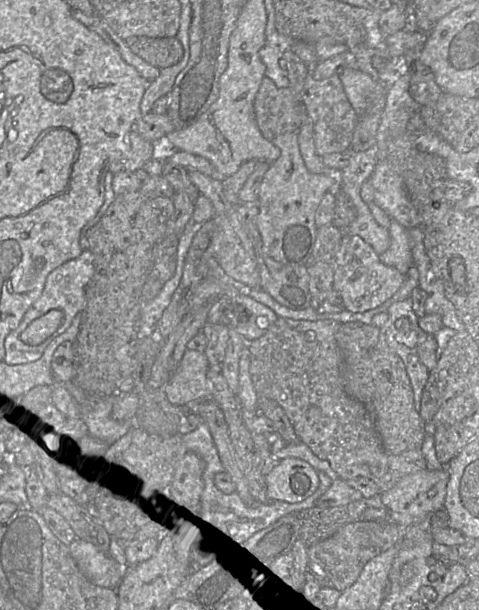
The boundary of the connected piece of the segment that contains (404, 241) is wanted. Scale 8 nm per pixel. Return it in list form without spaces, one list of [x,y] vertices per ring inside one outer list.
[[[392,220],[388,231],[391,245],[380,255],[380,259],[384,264],[395,267],[402,274],[408,274],[408,270],[413,265],[413,256],[406,228],[396,220]]]

